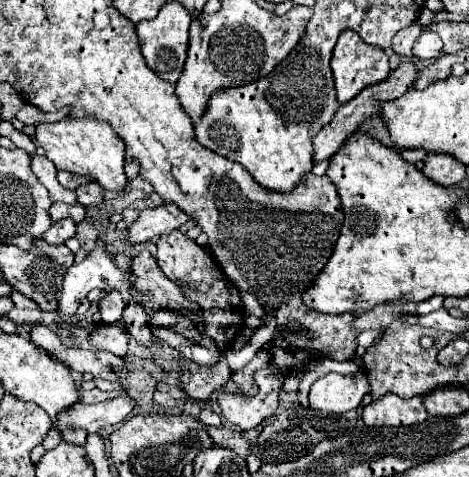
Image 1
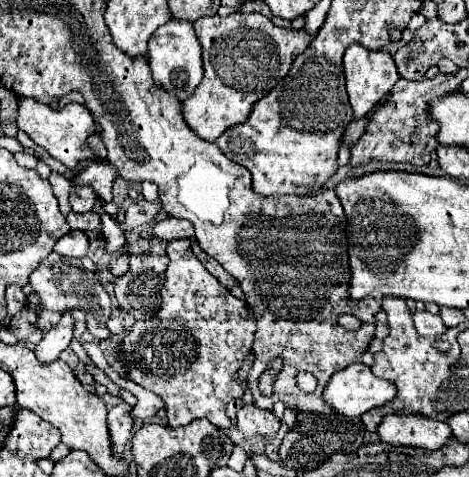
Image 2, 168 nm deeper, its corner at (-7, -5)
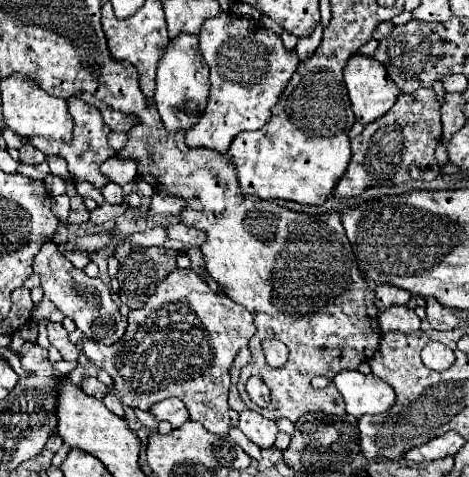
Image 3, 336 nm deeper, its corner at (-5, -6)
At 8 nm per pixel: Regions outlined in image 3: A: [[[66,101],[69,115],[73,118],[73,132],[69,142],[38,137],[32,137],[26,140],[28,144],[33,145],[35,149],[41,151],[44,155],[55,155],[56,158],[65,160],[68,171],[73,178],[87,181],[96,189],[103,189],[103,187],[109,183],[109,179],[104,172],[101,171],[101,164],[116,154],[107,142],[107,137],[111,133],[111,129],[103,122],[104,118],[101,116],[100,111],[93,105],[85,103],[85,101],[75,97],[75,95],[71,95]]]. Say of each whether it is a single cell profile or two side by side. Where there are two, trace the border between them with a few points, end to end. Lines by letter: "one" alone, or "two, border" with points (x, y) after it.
A: one

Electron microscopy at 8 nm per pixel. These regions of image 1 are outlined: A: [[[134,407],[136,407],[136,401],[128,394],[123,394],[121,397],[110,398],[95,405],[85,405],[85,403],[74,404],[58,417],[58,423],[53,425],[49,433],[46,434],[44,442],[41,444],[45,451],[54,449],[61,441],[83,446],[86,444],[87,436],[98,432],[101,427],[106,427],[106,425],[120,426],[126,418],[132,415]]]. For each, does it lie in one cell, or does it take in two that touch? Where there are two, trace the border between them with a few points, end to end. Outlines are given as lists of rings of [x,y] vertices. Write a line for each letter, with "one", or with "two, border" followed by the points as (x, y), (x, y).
A: two, border (89, 433), (83, 428), (67, 425), (60, 431), (60, 436), (63, 440)

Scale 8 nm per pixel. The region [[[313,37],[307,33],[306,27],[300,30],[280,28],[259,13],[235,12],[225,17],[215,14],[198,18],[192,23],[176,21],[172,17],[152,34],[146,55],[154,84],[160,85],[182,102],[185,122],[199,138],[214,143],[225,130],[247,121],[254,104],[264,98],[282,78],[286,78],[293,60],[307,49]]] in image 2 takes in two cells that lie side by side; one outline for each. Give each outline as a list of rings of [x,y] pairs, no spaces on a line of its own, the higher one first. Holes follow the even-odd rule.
[[[235,12],[225,17],[215,14],[215,16],[198,18],[198,21],[192,22],[192,25],[202,48],[204,74],[194,94],[182,102],[182,111],[189,128],[199,138],[211,143],[214,143],[220,134],[230,129],[231,126],[247,121],[254,104],[264,98],[282,78],[286,78],[286,74],[293,65],[293,60],[307,49],[314,37],[307,33],[306,27],[300,30],[295,30],[293,27],[280,28],[272,24],[267,16],[259,13]]]
[[[172,17],[169,22],[159,26],[159,29],[155,30],[148,41],[146,55],[148,65],[151,65],[154,84],[160,85],[168,93],[174,94],[174,97],[181,102],[194,94],[195,88],[203,79],[202,48],[196,35],[192,23],[176,21],[176,18]]]

